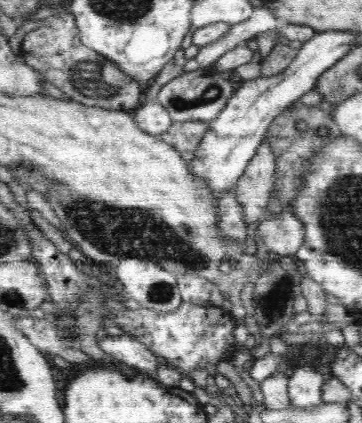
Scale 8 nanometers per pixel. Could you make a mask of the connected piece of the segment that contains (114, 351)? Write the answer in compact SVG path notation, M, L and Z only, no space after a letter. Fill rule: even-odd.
M127 334L107 335L98 345L101 351L116 360L119 365L133 368L137 373L145 373L147 376L155 377L157 368L162 364L147 346Z

